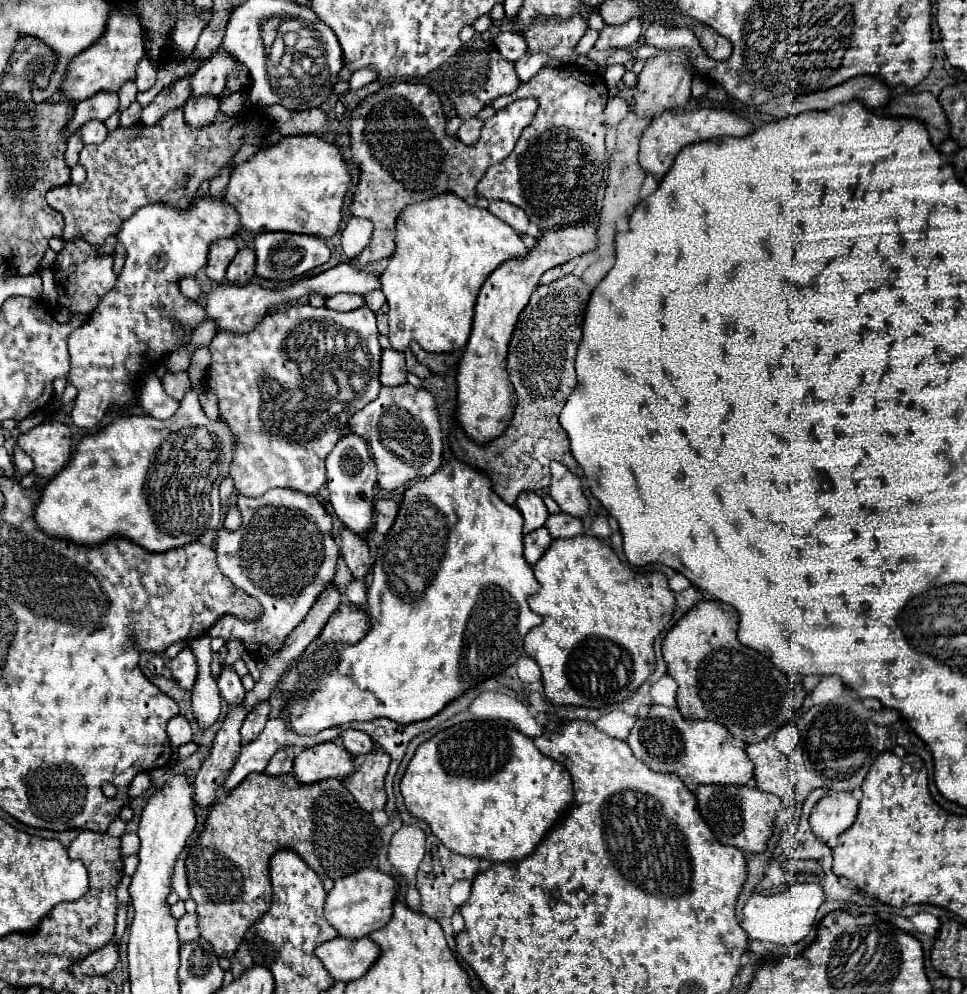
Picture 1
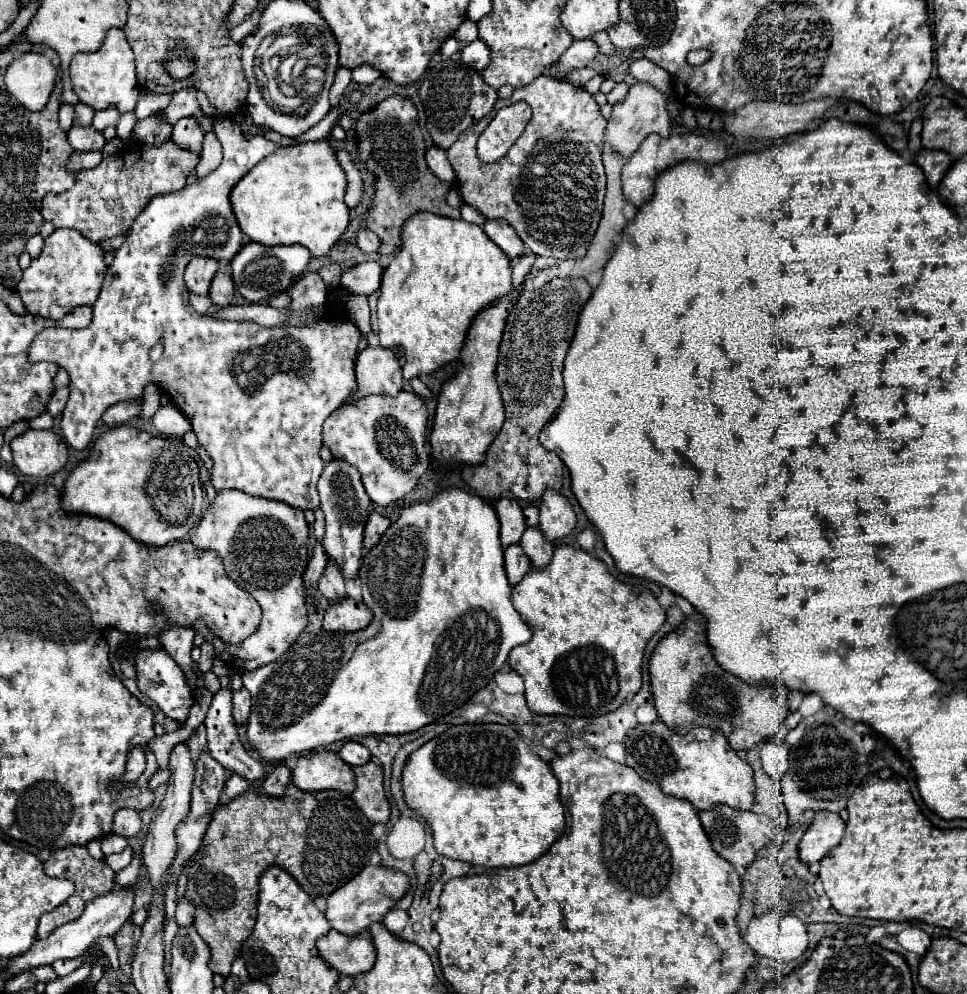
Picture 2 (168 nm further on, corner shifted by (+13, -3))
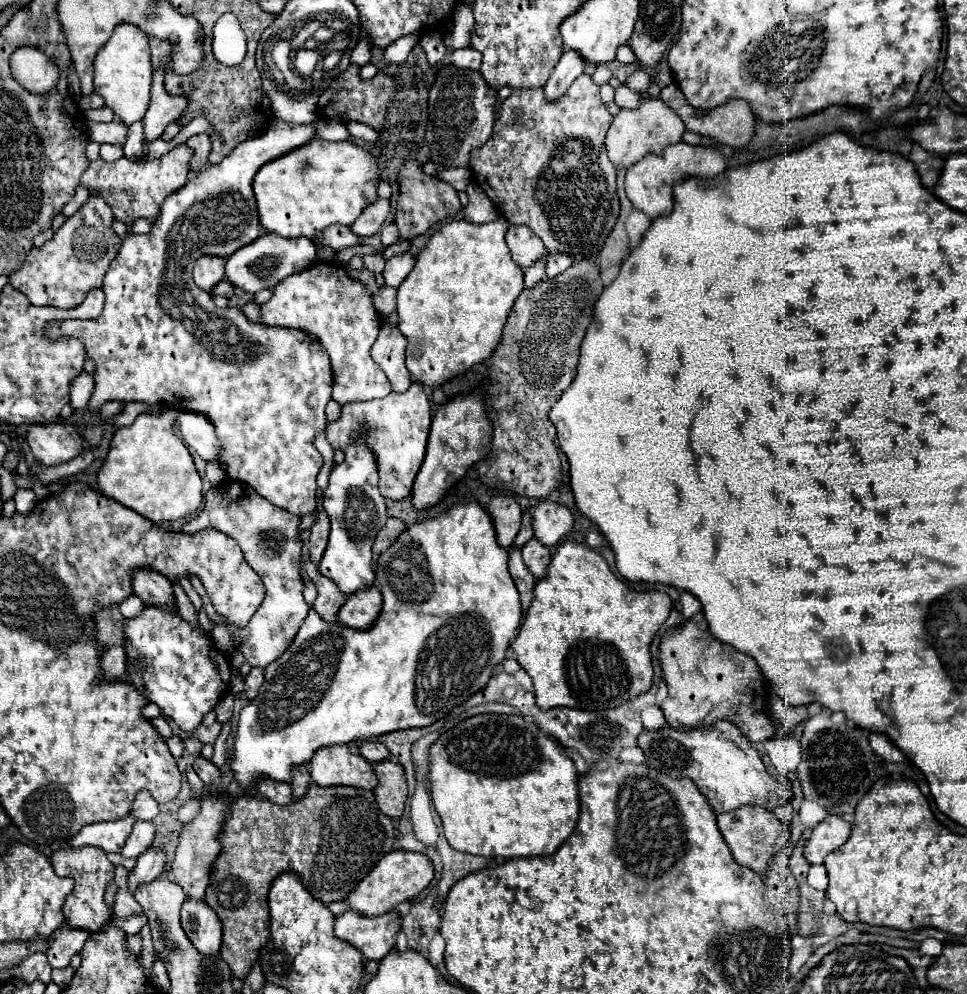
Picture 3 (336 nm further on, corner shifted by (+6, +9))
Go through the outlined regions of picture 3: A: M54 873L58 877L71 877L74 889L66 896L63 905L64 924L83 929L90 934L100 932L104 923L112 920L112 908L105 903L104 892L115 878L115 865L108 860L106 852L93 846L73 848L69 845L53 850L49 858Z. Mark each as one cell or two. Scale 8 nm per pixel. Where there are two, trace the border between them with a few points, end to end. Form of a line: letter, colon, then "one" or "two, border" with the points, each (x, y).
A: one

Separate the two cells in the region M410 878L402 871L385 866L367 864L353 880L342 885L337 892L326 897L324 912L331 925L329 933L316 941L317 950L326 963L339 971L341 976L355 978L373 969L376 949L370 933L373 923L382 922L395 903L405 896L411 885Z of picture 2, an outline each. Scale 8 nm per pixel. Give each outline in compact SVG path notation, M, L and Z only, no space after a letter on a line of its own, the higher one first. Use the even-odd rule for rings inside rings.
M367 864L353 880L326 897L324 915L327 922L331 928L345 935L357 935L361 931L370 930L373 923L382 922L388 911L395 908L395 903L405 896L411 885L409 880L409 876L402 871Z
M332 928L316 941L316 946L322 959L341 976L355 978L374 967L376 949L370 930L345 935Z

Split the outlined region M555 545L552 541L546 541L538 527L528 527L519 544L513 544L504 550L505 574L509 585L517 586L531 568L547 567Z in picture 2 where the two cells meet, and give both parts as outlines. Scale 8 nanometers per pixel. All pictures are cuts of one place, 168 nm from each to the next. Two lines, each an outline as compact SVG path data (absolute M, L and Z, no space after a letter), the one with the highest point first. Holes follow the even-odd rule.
M528 527L519 540L519 546L526 557L529 557L530 565L537 569L549 565L555 545L552 541L546 541L538 527Z
M513 544L504 550L504 567L509 585L515 587L524 579L532 565L519 544Z

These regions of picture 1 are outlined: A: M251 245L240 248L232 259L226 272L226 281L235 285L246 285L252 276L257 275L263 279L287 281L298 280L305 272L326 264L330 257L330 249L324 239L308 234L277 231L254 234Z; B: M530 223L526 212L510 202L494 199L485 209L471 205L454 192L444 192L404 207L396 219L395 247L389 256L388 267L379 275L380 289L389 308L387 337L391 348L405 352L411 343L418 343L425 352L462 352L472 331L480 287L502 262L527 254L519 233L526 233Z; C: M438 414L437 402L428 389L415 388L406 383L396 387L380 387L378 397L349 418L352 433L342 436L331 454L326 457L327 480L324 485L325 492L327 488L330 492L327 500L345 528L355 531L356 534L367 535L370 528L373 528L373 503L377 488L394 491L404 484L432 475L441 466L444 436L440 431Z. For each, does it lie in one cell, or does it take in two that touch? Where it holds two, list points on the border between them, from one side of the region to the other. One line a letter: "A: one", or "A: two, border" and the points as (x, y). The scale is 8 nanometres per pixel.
A: two, border (251, 245), (255, 253), (255, 274)
B: two, border (486, 209), (502, 220), (518, 233)
C: two, border (352, 433), (358, 433), (368, 446), (369, 455), (376, 468), (376, 485), (378, 487)

